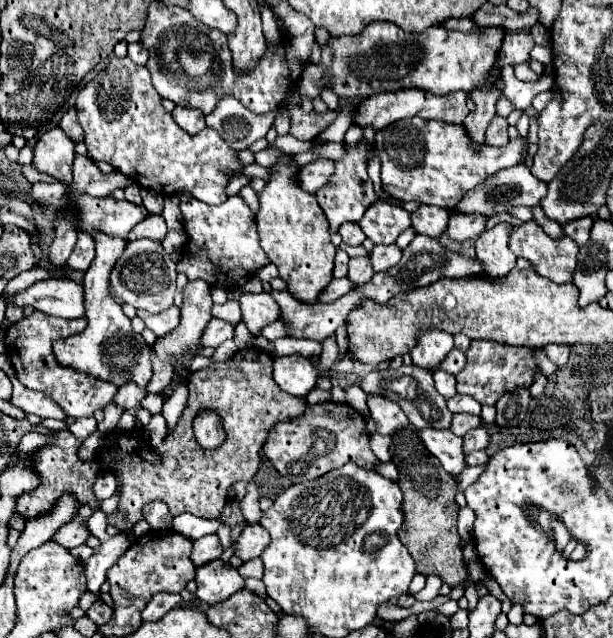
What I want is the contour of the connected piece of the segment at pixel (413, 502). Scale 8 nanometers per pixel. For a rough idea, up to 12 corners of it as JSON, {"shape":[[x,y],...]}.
{"shape":[[414,426],[392,434],[416,572],[466,580],[458,484]]}

